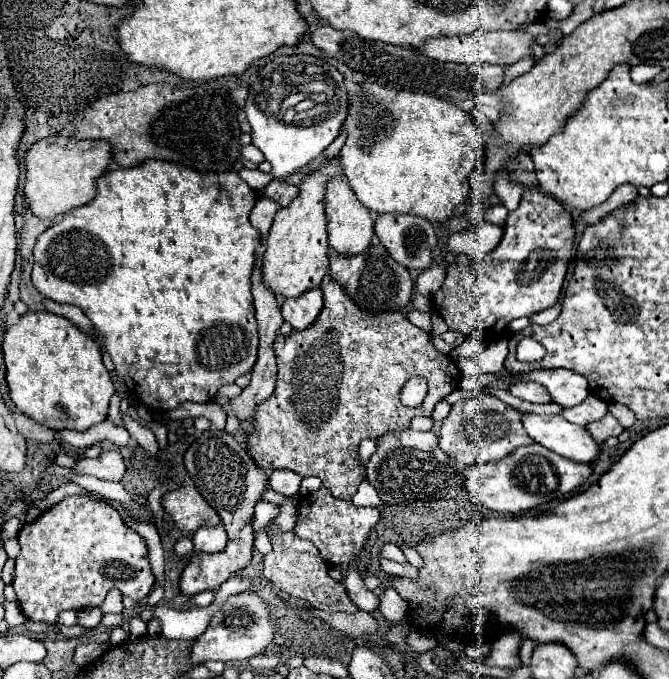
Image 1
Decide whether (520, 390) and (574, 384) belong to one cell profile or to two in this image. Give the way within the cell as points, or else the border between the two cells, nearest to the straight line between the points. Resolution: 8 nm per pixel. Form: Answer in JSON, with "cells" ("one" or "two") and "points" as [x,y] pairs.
{"cells":"two","points":[[508,388],[509,386],[517,385],[518,383],[536,382],[540,385],[543,385],[548,390],[548,393],[552,398],[552,402]]}

